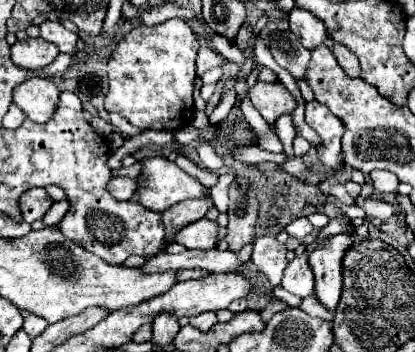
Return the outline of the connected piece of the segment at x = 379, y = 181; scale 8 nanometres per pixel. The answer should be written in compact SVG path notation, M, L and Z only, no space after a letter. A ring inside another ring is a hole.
M376 169L370 173L370 177L372 177L372 185L374 185L376 193L384 195L384 193L392 193L398 189L398 179L390 171L378 171Z

